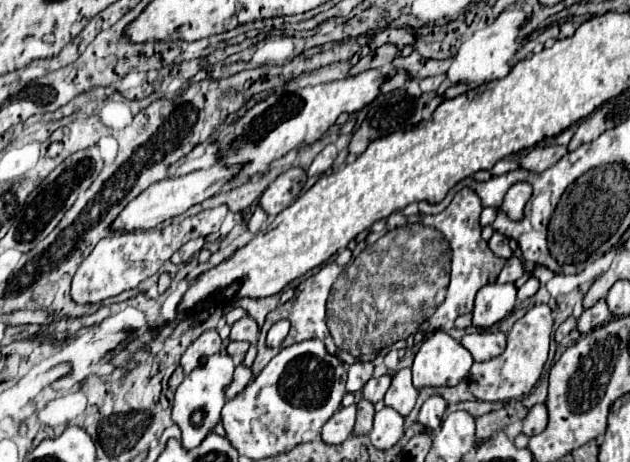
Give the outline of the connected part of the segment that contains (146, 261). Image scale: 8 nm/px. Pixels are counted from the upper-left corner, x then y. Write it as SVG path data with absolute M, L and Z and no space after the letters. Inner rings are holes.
M227 205L201 211L193 217L183 221L175 221L169 227L157 227L153 231L131 231L131 233L117 233L113 237L105 237L97 243L93 253L79 265L73 283L71 283L71 299L79 305L101 303L103 299L115 297L121 291L137 287L141 281L155 275L171 255L183 247L187 241L205 237L209 233L217 233L223 219L227 215Z

